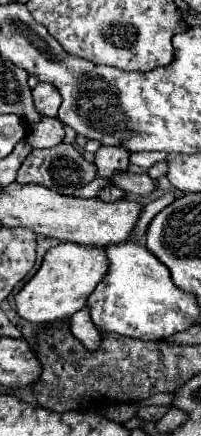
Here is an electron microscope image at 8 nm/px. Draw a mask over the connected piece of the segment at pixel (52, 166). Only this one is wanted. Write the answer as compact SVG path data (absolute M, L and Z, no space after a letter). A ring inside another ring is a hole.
M62 142L60 146L54 148L44 148L44 150L32 150L30 156L22 162L18 170L18 182L40 182L42 186L56 190L60 194L74 194L78 188L90 184L96 178L96 166L94 162L88 162L78 148L72 144Z

